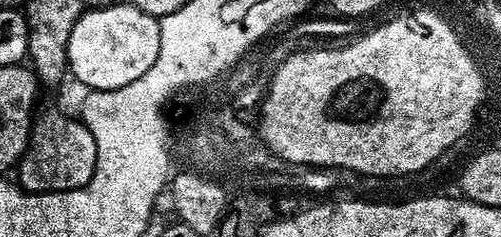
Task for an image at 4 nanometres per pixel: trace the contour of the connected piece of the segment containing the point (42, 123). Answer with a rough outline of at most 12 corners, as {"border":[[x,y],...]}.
{"border":[[54,108],[16,167],[27,193],[86,186],[96,142]]}

